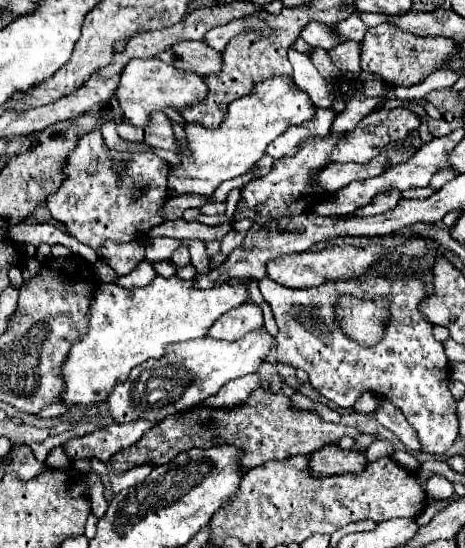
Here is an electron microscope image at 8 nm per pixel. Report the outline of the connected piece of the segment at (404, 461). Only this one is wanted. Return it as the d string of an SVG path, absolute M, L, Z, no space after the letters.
M394 451L392 453L392 459L396 459L404 469L408 469L408 471L416 471L416 467L418 467L418 461L416 461L416 457L414 455L410 455L408 451Z

